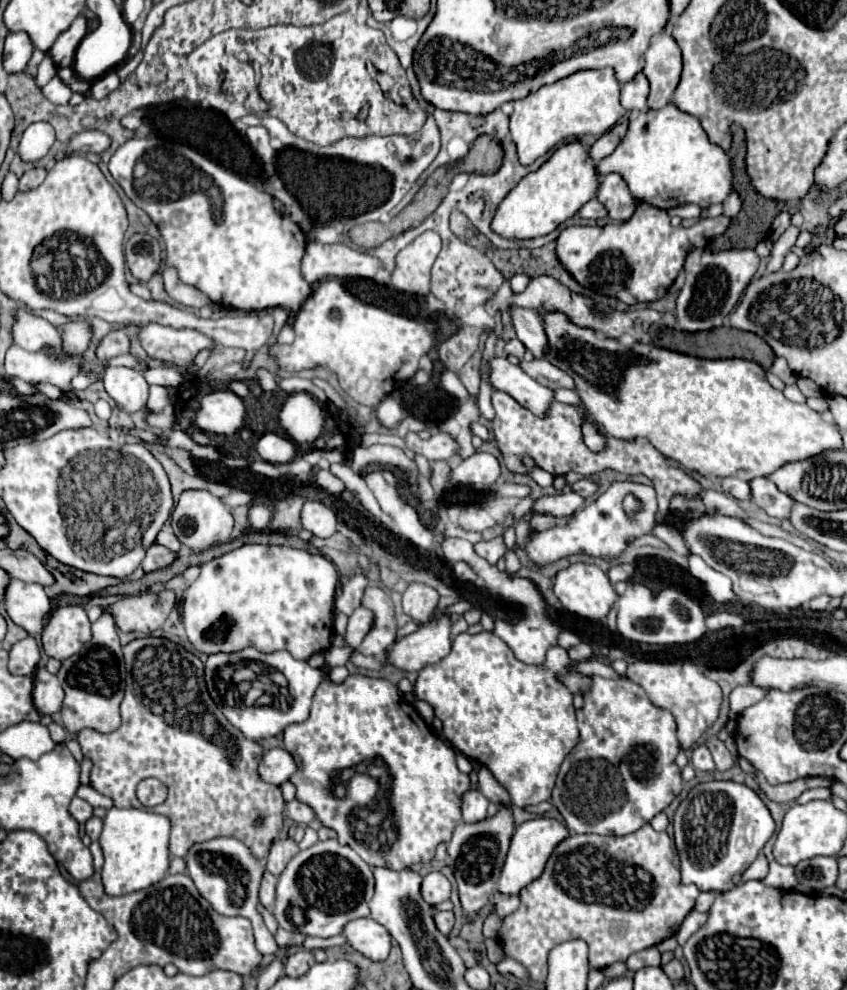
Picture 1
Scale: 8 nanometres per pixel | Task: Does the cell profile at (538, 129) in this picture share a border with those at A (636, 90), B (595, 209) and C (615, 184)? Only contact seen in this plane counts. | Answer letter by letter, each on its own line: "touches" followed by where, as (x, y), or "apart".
A: touches (620, 101)
B: apart
C: apart

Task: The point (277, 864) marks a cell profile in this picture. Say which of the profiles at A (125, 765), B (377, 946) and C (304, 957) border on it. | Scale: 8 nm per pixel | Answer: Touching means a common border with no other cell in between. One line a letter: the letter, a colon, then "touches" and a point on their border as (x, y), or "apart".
A: touches (270, 846)
B: apart
C: apart

